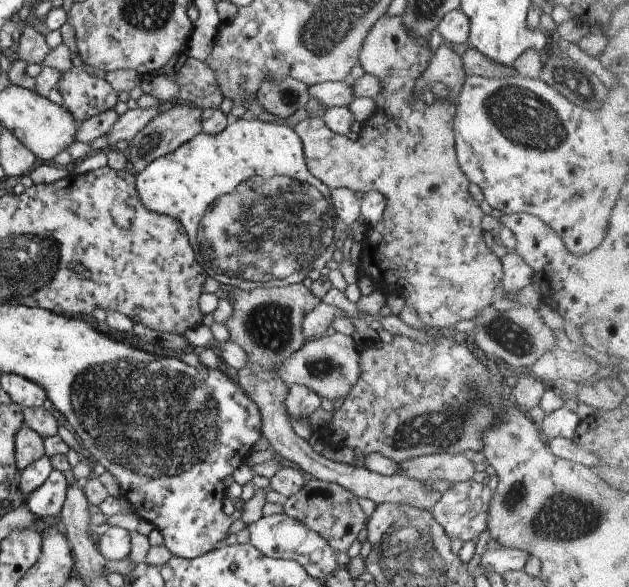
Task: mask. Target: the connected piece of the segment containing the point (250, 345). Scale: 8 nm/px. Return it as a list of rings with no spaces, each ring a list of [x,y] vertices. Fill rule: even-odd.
[[[307,282],[285,287],[257,286],[247,291],[233,289],[228,293],[227,300],[233,313],[223,325],[229,332],[230,340],[245,352],[248,359],[248,364],[237,372],[237,386],[257,408],[260,415],[260,436],[267,440],[269,448],[285,462],[295,464],[299,470],[306,472],[313,479],[337,484],[355,497],[369,499],[374,505],[390,503],[431,511],[439,501],[440,494],[426,487],[422,481],[411,479],[401,473],[379,475],[367,471],[364,467],[357,468],[353,464],[349,466],[332,462],[315,453],[307,441],[294,434],[284,408],[288,388],[276,376],[276,368],[304,344],[306,339],[302,334],[301,321],[320,304],[320,299],[315,298]]]

